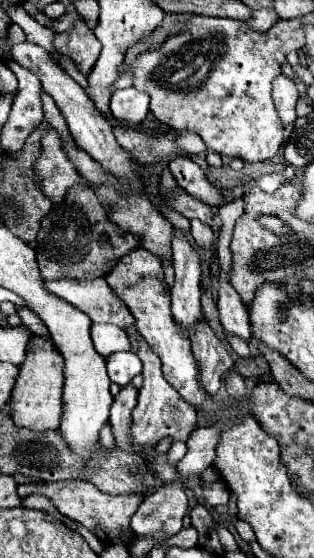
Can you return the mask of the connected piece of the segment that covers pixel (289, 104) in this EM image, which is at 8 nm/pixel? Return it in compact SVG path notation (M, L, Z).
M280 75L280 77L274 79L274 83L272 83L272 99L274 99L276 111L278 111L280 119L282 119L282 123L284 125L294 123L294 119L296 119L294 107L296 107L296 101L298 101L298 89L288 77Z

